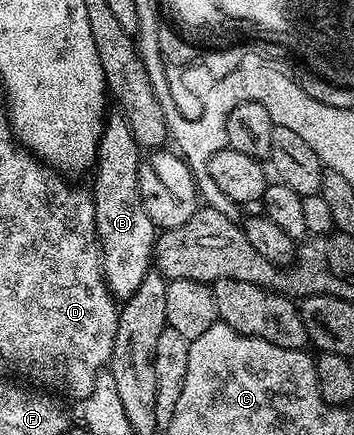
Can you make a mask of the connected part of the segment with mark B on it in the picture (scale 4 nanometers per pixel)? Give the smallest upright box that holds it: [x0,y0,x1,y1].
[91,115,159,302]

